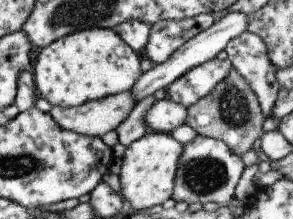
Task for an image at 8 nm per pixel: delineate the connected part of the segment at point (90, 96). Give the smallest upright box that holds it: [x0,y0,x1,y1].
[32,28,141,108]

